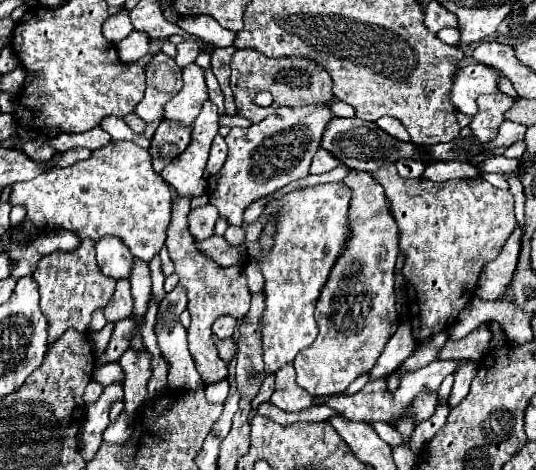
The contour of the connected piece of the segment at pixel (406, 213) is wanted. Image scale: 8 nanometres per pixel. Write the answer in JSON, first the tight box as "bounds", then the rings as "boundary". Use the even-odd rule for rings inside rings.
{"bounds":[372,165,514,341],"boundary":[[[394,165],[372,173],[372,177],[382,183],[384,193],[390,201],[392,217],[400,229],[400,255],[404,255],[402,273],[406,277],[412,335],[416,341],[426,341],[436,333],[448,331],[456,321],[458,313],[476,295],[476,281],[482,267],[498,255],[504,239],[508,239],[508,235],[514,231],[514,197],[510,191],[496,189],[488,181],[470,187],[464,183],[464,179],[450,179],[444,183],[434,183],[426,177],[402,179],[398,177]]]}

